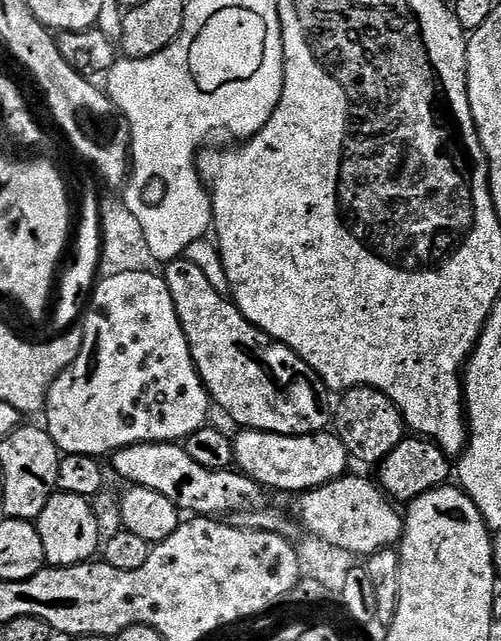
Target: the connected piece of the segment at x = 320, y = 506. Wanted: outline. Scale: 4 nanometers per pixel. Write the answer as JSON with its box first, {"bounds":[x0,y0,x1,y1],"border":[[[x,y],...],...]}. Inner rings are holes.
{"bounds":[290,475,404,558],"border":[[[352,475],[339,476],[320,488],[293,495],[290,512],[309,537],[324,539],[341,553],[367,558],[384,548],[399,545],[404,534],[404,518],[401,509],[396,509],[399,507],[375,479]]]}

